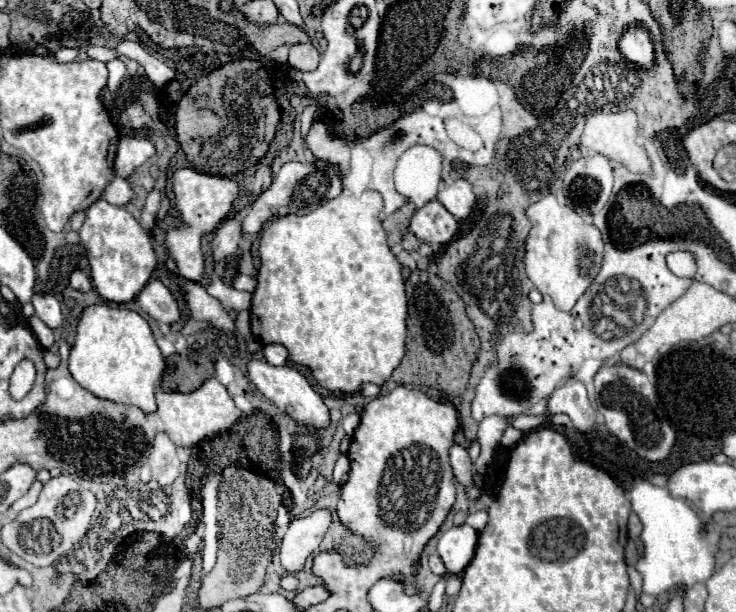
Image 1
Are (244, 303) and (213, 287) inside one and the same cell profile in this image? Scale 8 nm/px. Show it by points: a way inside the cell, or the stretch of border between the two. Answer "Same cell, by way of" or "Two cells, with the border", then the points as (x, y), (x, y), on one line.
Same cell, by way of (229, 299)

